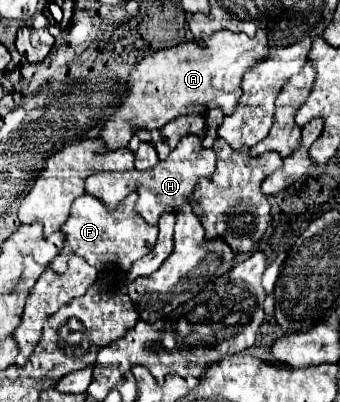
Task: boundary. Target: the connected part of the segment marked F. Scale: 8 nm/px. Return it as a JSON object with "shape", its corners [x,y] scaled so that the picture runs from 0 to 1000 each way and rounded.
{"shape":[[[253,480],[253,485],[229,490],[212,505],[200,550],[176,570],[194,585],[188,614],[182,614],[176,634],[141,664],[153,674],[188,679],[200,664],[206,634],[235,634],[241,644],[253,644],[259,659],[271,659],[300,684],[371,679],[394,649],[418,644],[424,634],[435,634],[447,624],[447,614],[459,609],[459,595],[465,595],[465,565],[435,560],[400,530],[400,520],[394,520],[400,495],[406,495],[406,485],[382,480],[335,525],[312,525],[312,515],[300,515],[300,505],[282,500],[271,485]]]}

